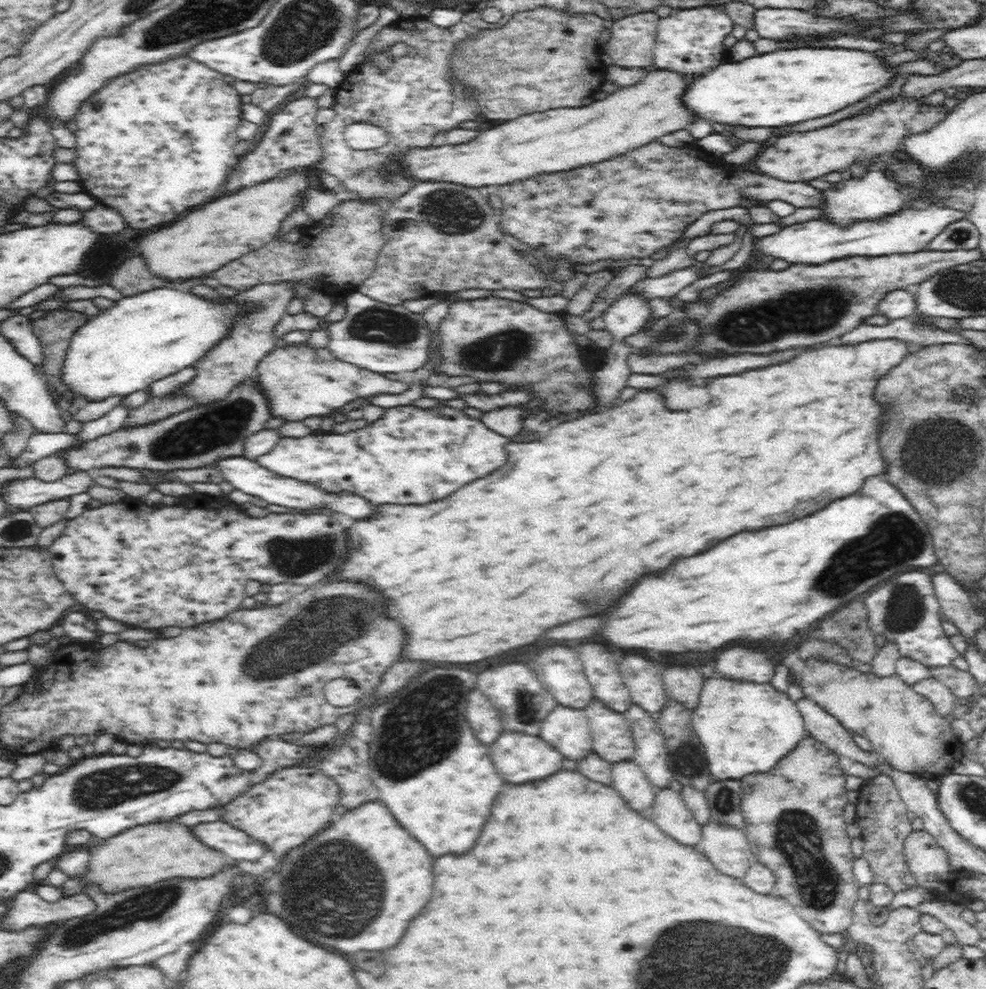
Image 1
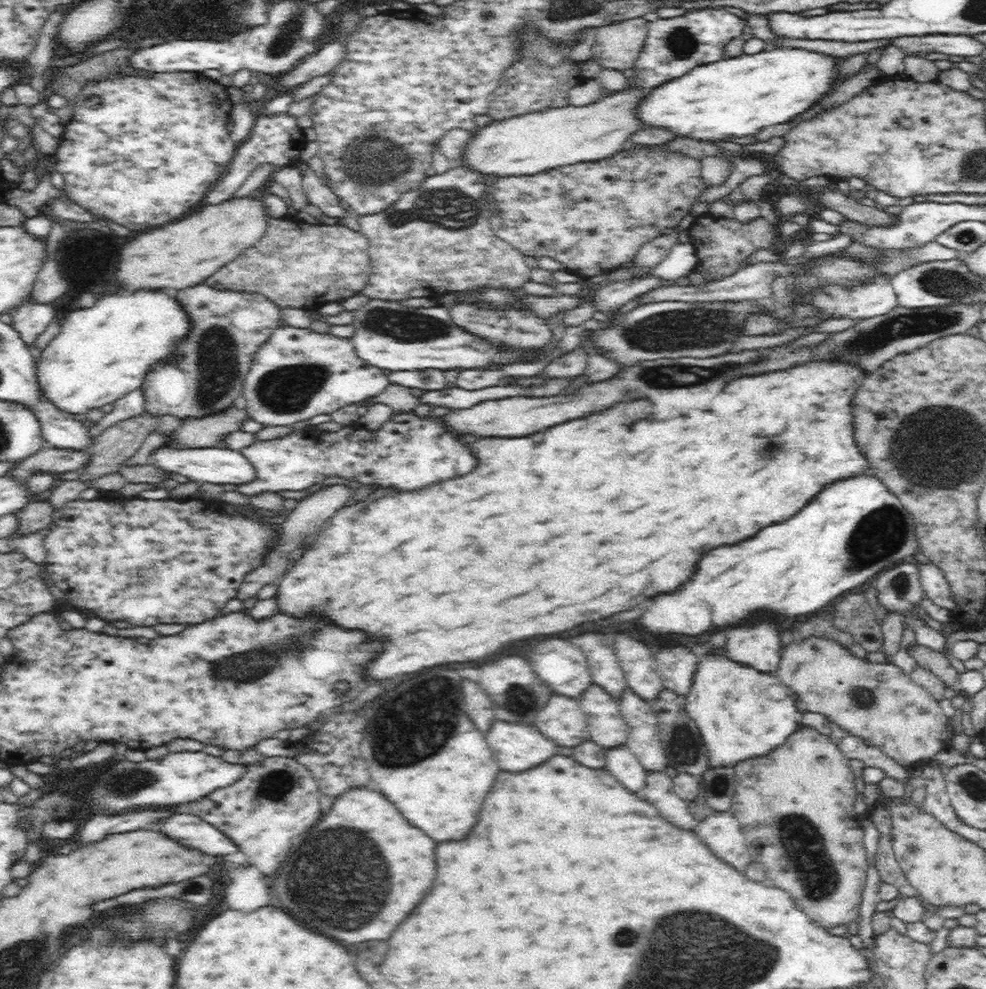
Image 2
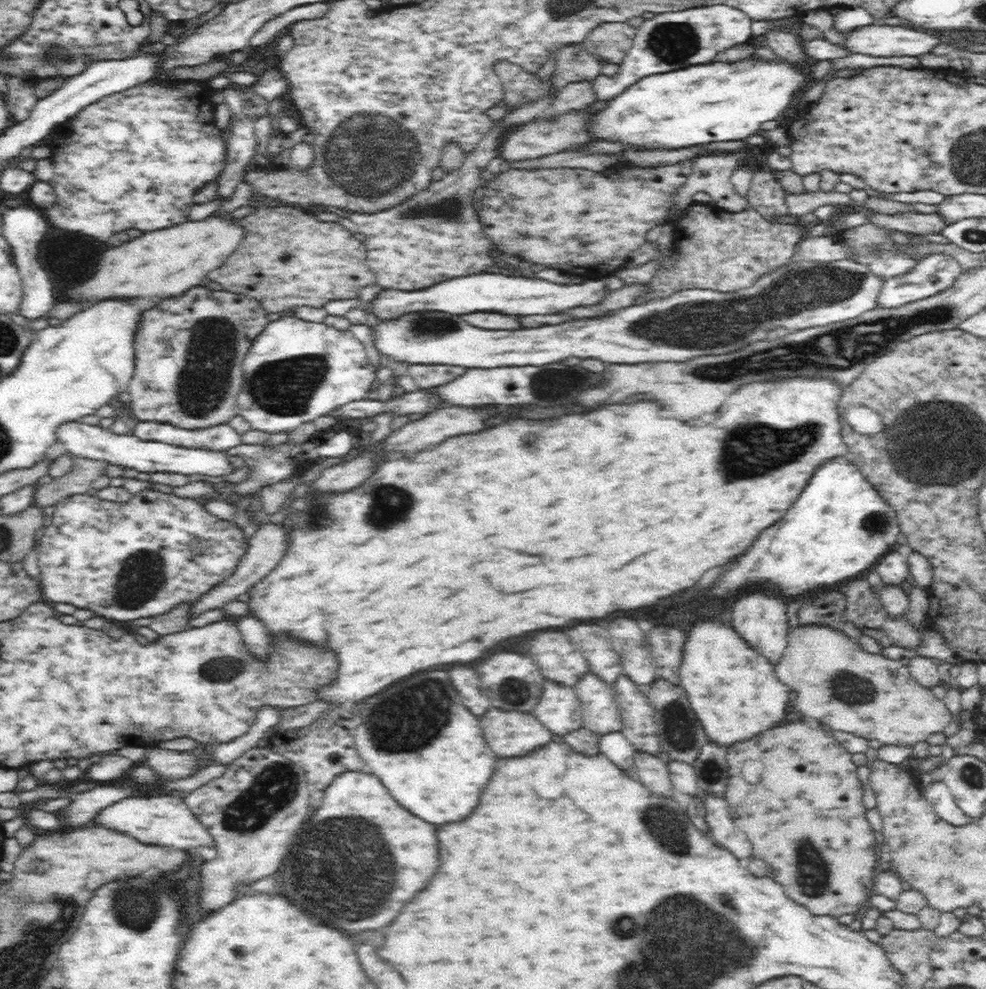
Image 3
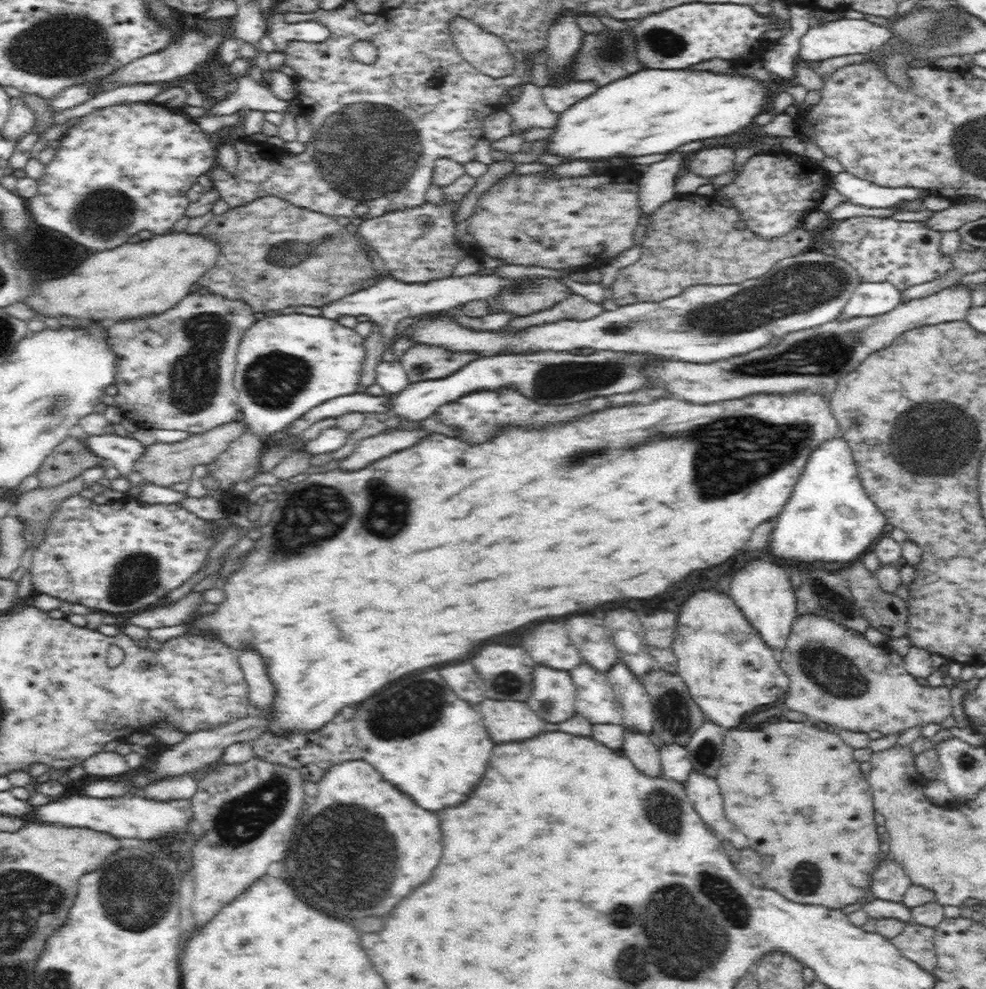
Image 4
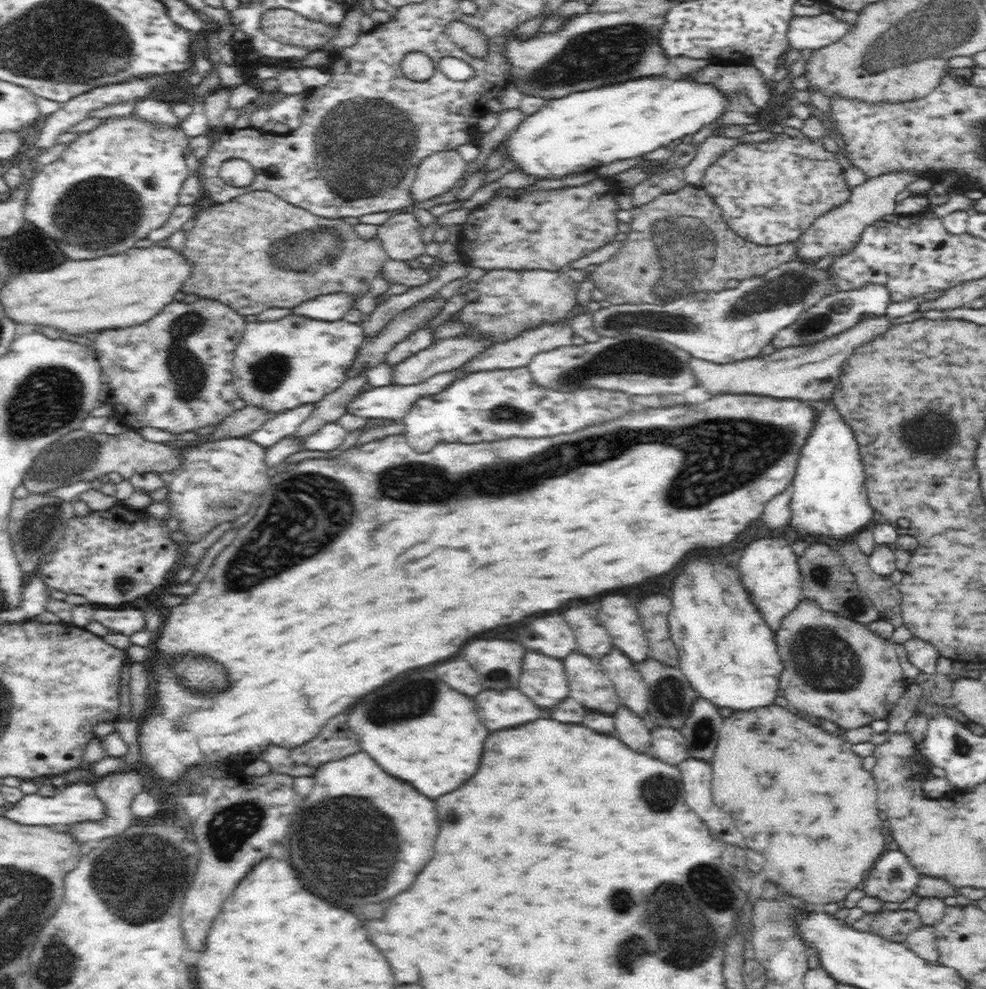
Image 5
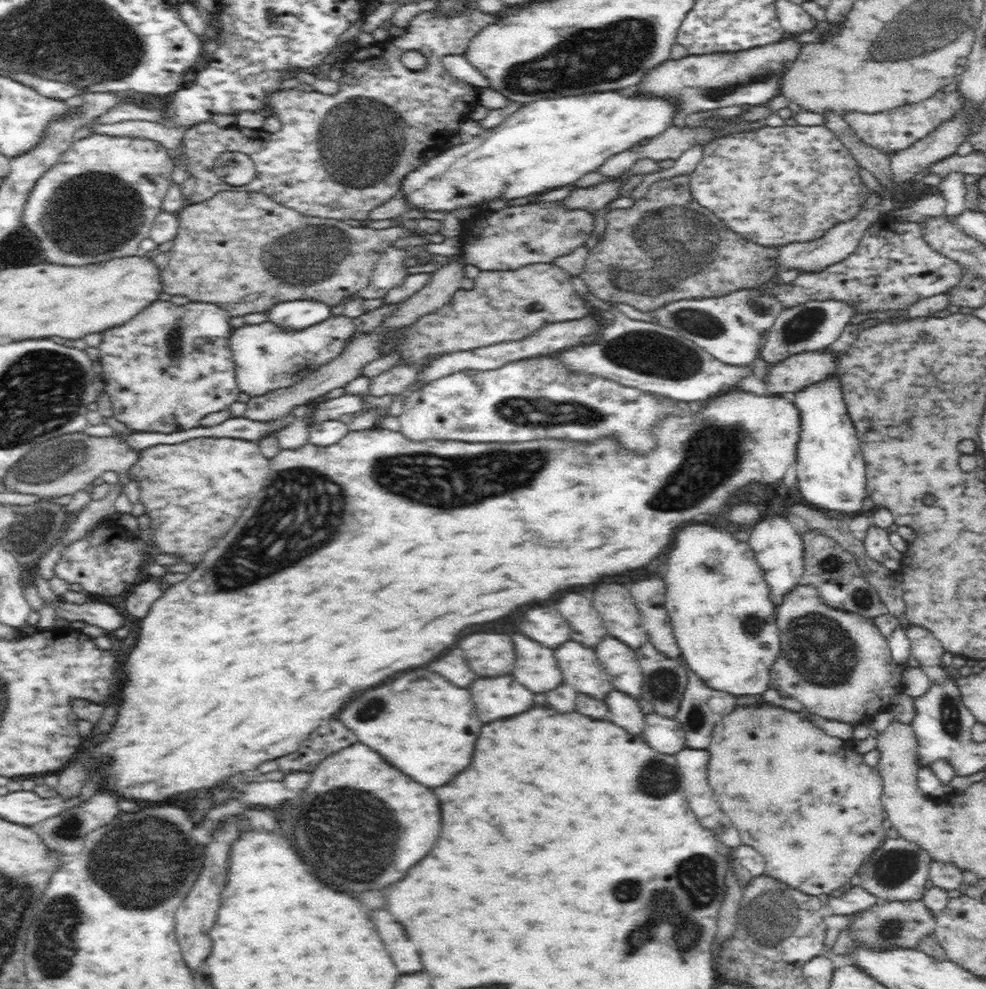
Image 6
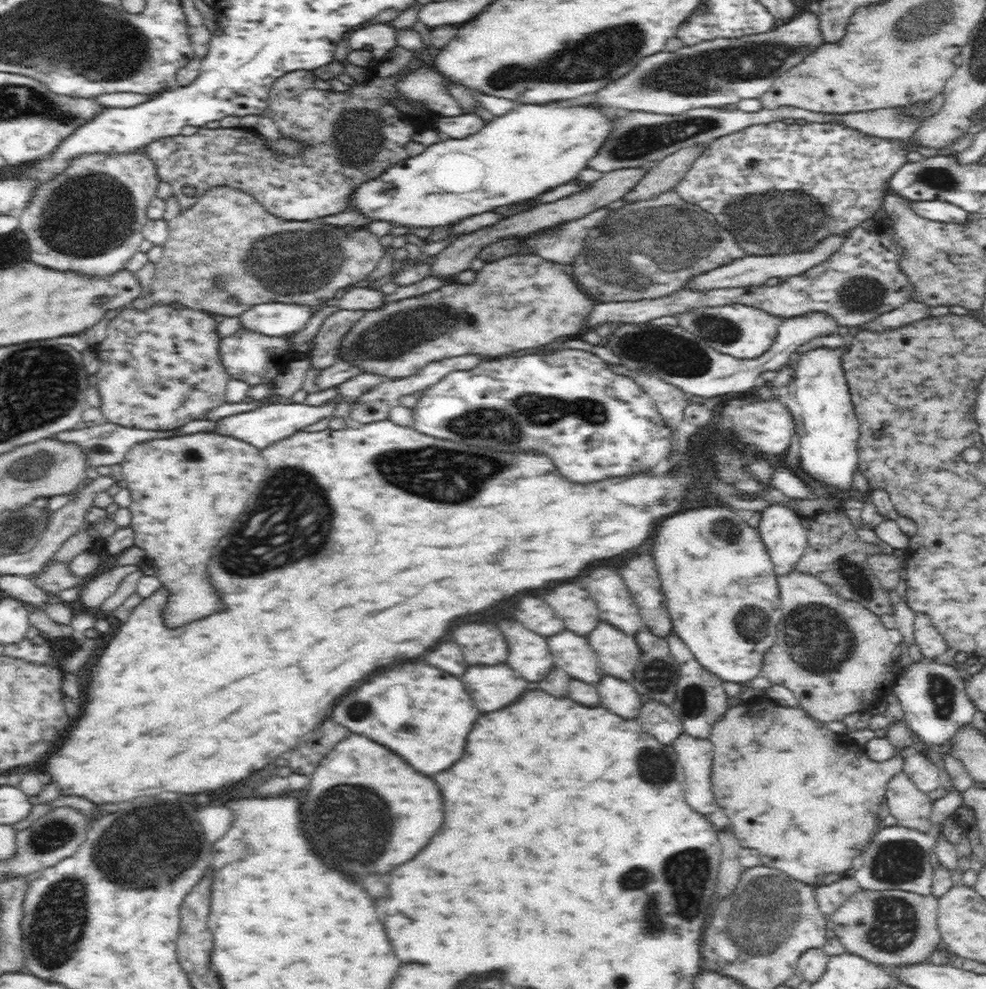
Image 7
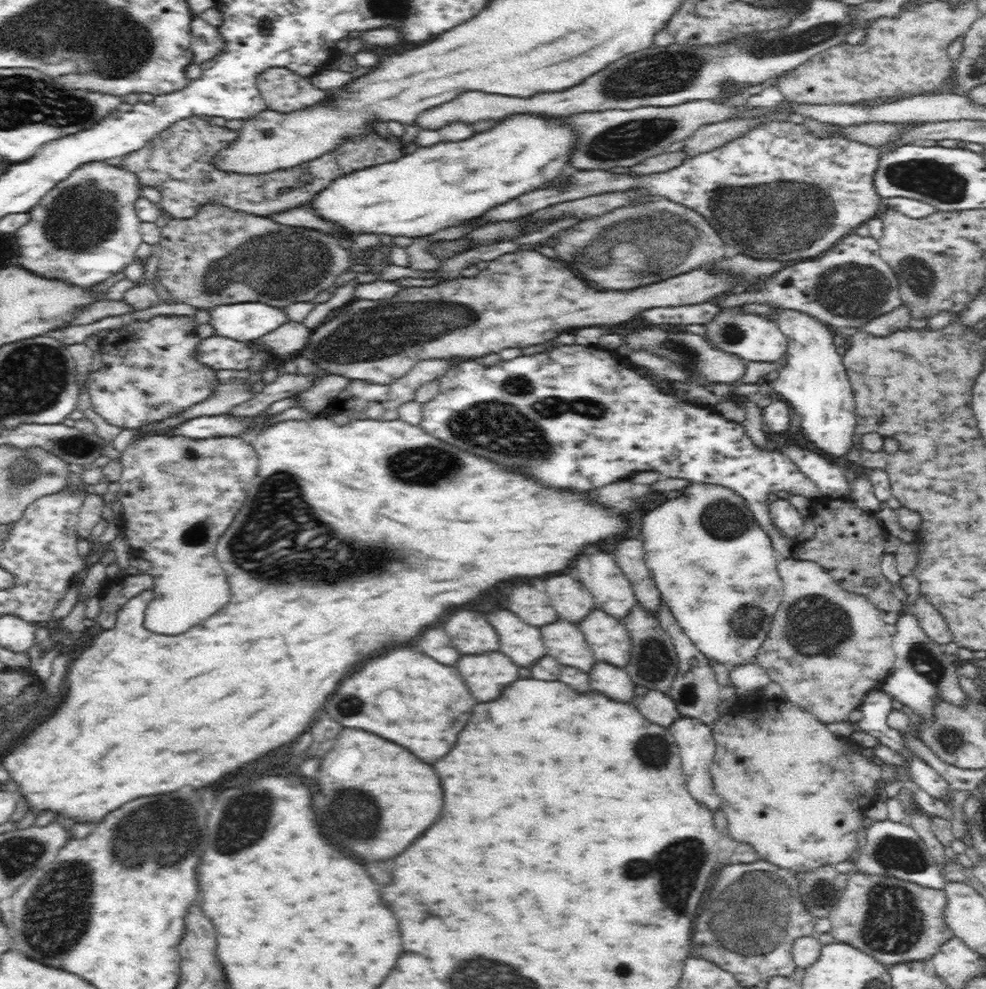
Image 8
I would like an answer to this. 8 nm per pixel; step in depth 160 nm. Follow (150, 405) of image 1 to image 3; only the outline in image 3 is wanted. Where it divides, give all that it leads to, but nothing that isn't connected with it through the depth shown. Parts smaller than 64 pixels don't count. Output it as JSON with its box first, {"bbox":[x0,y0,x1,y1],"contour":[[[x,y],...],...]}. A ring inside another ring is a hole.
{"bbox":[33,455,110,508],"contour":[[[68,455],[72,468],[64,476],[52,479],[50,483],[38,485],[33,504],[43,508],[56,505],[64,497],[84,494],[90,490],[92,482],[100,478],[110,466],[110,462],[104,460]]]}

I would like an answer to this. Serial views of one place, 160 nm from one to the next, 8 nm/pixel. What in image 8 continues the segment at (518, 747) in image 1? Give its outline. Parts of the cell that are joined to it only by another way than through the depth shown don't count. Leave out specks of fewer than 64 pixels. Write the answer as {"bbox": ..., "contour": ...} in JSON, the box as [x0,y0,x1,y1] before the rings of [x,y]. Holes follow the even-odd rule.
{"bbox":[458,651,524,704],"contour":[[[500,651],[462,656],[458,672],[478,704],[498,700],[504,688],[524,674],[521,667]]]}

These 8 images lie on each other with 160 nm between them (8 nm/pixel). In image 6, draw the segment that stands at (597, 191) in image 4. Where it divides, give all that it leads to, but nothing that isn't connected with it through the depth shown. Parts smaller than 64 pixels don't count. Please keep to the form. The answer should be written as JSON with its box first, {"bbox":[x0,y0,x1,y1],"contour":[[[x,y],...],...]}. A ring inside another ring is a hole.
{"bbox":[458,200,594,271],"contour":[[[564,200],[556,202],[530,202],[523,206],[507,206],[492,214],[482,214],[462,221],[462,233],[458,239],[462,244],[467,264],[476,266],[480,271],[516,271],[529,265],[553,265],[558,258],[569,256],[583,248],[588,238],[594,234],[593,211],[581,207],[568,207]]]}

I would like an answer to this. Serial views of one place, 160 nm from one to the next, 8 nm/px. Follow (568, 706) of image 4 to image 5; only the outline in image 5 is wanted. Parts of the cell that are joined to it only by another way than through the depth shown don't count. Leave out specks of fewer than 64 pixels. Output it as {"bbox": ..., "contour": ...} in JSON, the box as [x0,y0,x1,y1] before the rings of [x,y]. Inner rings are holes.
{"bbox":[519,652,571,712],"contour":[[[528,652],[528,656],[524,656],[519,690],[542,712],[554,711],[562,701],[571,697],[563,661]]]}

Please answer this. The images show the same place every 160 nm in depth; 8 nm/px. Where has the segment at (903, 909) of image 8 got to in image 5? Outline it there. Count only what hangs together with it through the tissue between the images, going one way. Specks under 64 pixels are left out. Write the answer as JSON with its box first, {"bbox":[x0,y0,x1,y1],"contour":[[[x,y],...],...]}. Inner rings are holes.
{"bbox":[870,910,920,943],"contour":[[[914,910],[885,911],[875,914],[870,930],[884,934],[892,942],[902,943],[904,937],[920,925],[919,916]]]}

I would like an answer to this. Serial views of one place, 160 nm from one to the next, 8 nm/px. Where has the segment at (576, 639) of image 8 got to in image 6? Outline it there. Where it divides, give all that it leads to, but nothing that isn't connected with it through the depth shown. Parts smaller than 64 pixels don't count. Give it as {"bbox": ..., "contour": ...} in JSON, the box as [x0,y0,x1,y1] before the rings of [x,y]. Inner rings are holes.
{"bbox":[553,640,614,702],"contour":[[[568,640],[553,654],[562,669],[564,683],[578,694],[605,702],[608,694],[614,690],[609,674],[598,662],[594,649]]]}

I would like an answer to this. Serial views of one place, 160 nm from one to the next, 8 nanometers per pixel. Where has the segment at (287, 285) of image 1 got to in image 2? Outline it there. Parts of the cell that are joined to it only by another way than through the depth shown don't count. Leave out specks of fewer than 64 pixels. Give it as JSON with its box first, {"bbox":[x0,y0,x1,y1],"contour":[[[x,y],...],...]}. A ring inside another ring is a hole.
{"bbox":[142,283,283,420],"contour":[[[203,283],[180,290],[175,298],[188,310],[194,328],[188,340],[180,346],[179,357],[170,365],[157,365],[147,375],[147,381],[142,386],[143,390],[146,390],[144,412],[154,415],[174,415],[178,420],[186,417],[202,418],[204,415],[229,407],[236,398],[241,396],[242,383],[250,370],[255,354],[282,325],[283,312],[264,294],[218,290]]]}

